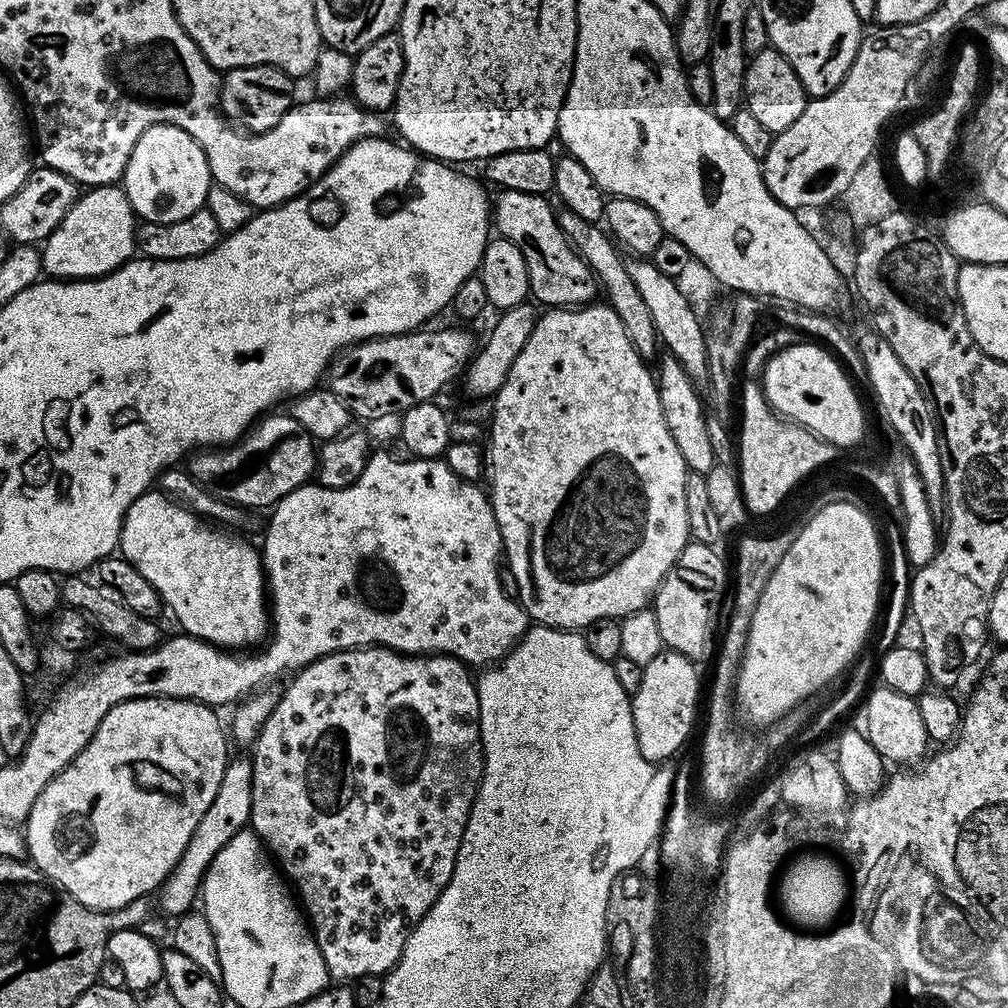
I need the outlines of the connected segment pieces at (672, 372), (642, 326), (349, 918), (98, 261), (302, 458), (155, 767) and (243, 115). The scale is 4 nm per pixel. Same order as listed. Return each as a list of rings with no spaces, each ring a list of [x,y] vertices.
[[[664,354],[659,357],[659,364],[660,372],[658,368],[655,373],[656,388],[660,391],[666,426],[670,426],[670,434],[674,437],[688,471],[707,473],[718,464],[718,458],[716,458],[716,448],[712,445],[712,432],[708,429],[708,420],[704,417],[705,401],[703,399],[700,401],[700,396],[696,393],[699,392],[697,385],[693,384],[686,370],[682,370],[678,358]]]
[[[568,209],[558,214],[557,220],[560,229],[571,240],[572,247],[592,269],[592,275],[602,287],[603,295],[604,292],[608,295],[607,303],[618,314],[618,318],[622,318],[622,326],[626,326],[626,338],[630,338],[634,350],[638,350],[638,354],[645,362],[655,361],[658,356],[658,351],[656,352],[658,337],[654,322],[650,318],[650,310],[646,302],[642,302],[642,294],[638,294],[638,286],[634,286],[634,278],[630,278],[630,270],[625,257],[620,257],[621,249],[614,243],[613,237],[600,224],[586,222],[586,218],[578,218],[578,214]]]
[[[379,646],[335,652],[307,664],[287,681],[288,689],[280,692],[280,701],[278,706],[274,706],[274,714],[266,718],[266,726],[262,726],[251,749],[251,831],[260,837],[274,857],[279,871],[290,881],[333,981],[352,982],[348,980],[360,980],[363,976],[383,977],[391,972],[399,962],[413,928],[432,909],[436,897],[442,894],[454,874],[458,846],[462,842],[480,780],[484,777],[484,747],[480,741],[476,680],[468,677],[468,672],[466,665],[452,656],[409,656],[395,652],[393,648]]]
[[[119,185],[85,191],[43,243],[41,269],[53,279],[96,279],[127,263],[138,244],[138,218]]]
[[[291,414],[276,415],[265,415],[259,422],[253,424],[234,444],[217,446],[211,450],[197,451],[187,461],[186,471],[188,475],[197,484],[201,484],[206,491],[214,493],[219,500],[225,500],[231,504],[253,510],[261,510],[260,508],[271,509],[282,498],[286,498],[286,494],[298,490],[303,484],[309,483],[315,477],[318,459],[317,441],[313,440],[301,428],[300,423]]]
[[[159,696],[127,700],[114,706],[110,714],[102,718],[88,745],[48,783],[42,794],[38,794],[22,828],[26,852],[31,863],[35,864],[53,885],[69,892],[79,904],[85,904],[88,908],[99,908],[101,912],[113,912],[116,908],[134,902],[140,896],[155,893],[168,879],[174,865],[179,862],[180,855],[186,850],[186,842],[190,842],[190,834],[194,834],[194,826],[202,822],[202,814],[206,814],[210,802],[214,802],[214,794],[218,794],[218,786],[222,786],[222,774],[230,759],[230,740],[226,735],[225,725],[223,728],[219,718],[212,712],[215,711],[209,705],[201,704],[198,700],[170,700]]]
[[[269,64],[227,69],[220,81],[220,111],[229,124],[245,132],[265,132],[278,126],[282,114],[294,106],[292,84],[293,77]]]

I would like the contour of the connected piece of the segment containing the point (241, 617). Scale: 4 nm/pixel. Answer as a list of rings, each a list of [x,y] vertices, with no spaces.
[[[163,491],[143,492],[130,510],[126,510],[124,525],[120,528],[118,552],[135,566],[150,586],[158,590],[167,611],[169,608],[176,615],[187,635],[225,650],[251,649],[269,635],[270,604],[266,599],[266,573],[261,553],[257,549],[255,552],[246,541],[235,540],[232,534],[195,516]]]

